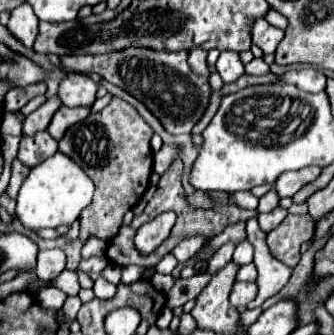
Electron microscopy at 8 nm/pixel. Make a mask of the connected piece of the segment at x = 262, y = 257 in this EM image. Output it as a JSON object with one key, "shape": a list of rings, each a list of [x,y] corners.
{"shape":[[[256,219],[246,221],[246,233],[248,233],[248,241],[254,245],[254,263],[258,269],[258,277],[256,277],[258,295],[248,305],[248,309],[254,309],[254,307],[260,307],[268,297],[276,295],[286,285],[286,281],[290,279],[292,267],[284,265],[270,253],[266,245],[266,233],[258,227]]]}

